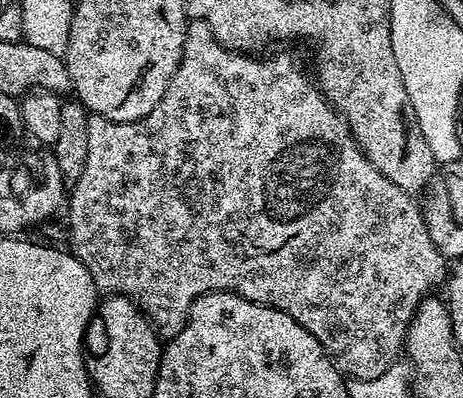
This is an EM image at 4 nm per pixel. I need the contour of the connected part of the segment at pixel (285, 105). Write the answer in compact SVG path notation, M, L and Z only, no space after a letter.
M190 19L185 30L185 41L183 42L183 54L181 55L181 64L175 70L175 74L171 78L171 82L167 86L167 90L163 94L163 98L155 106L155 110L151 110L151 114L147 114L143 118L139 118L135 122L115 122L109 120L105 116L96 114L90 115L87 122L87 162L83 165L83 174L79 174L79 178L72 185L71 191L67 196L67 212L69 208L69 244L73 256L79 258L79 262L83 262L83 266L87 266L87 274L91 274L91 278L95 282L98 293L108 294L110 296L126 296L132 300L145 316L157 329L158 336L162 338L171 338L175 334L179 334L179 330L183 330L183 326L189 317L189 311L194 302L203 294L208 292L235 292L238 296L247 298L256 304L265 304L268 308L279 310L283 314L287 314L291 318L295 318L295 322L299 322L299 326L303 326L303 330L307 330L307 334L311 334L323 346L323 350L332 359L333 365L339 369L346 377L355 380L366 380L367 378L379 378L379 374L383 374L391 365L398 363L399 357L402 355L405 344L405 335L409 329L409 324L413 320L413 316L417 313L417 308L421 305L421 301L430 295L429 292L437 283L444 281L447 276L447 260L442 256L441 251L435 246L435 242L431 242L431 234L427 234L427 226L425 225L425 217L422 209L419 207L410 193L399 190L399 186L395 186L395 182L391 182L391 178L383 178L383 174L379 174L379 170L375 170L375 166L371 166L371 162L362 154L361 147L355 142L353 131L349 129L349 123L341 117L341 113L326 100L320 88L316 83L288 56L287 53L281 52L278 56L269 56L266 60L260 60L262 57L257 54L246 54L243 52L234 52L232 48L223 47L215 38L215 34L211 30L211 26L207 26L207 22L202 20Z

